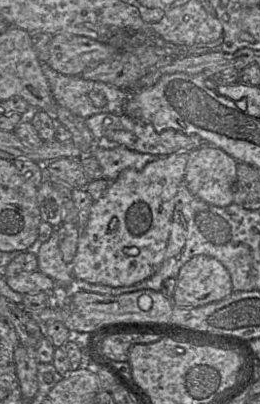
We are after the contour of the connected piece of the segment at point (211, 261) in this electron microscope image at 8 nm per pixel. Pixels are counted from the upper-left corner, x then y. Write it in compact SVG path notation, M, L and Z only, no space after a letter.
M196 255L180 269L171 297L180 307L194 308L222 300L232 291L231 275L224 265L213 257Z

